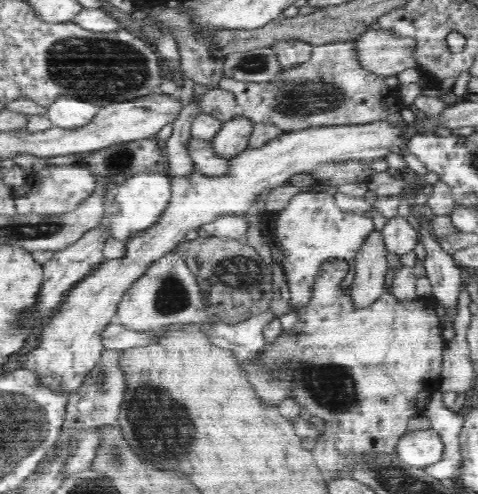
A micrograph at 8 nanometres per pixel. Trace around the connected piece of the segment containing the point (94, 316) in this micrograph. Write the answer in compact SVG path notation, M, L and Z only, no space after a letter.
M377 120L372 123L354 123L344 124L341 126L324 126L311 127L296 132L282 133L275 139L271 139L261 148L246 149L239 152L229 160L230 174L222 177L206 177L196 172L196 169L183 177L171 176L171 202L164 209L159 221L152 228L146 230L144 234L136 234L126 240L126 252L122 258L105 259L80 282L74 285L74 288L66 294L63 303L48 318L45 326L40 333L38 346L26 354L22 368L27 366L28 370L38 371L43 386L52 388L65 388L68 396L72 396L82 387L86 381L86 374L90 374L97 363L100 361L104 352L103 332L111 324L111 320L117 312L117 304L121 296L136 279L140 278L146 269L154 262L158 261L166 253L172 252L175 246L185 240L186 234L190 230L199 230L203 224L214 222L216 218L224 214L245 215L260 192L284 186L292 176L301 172L308 172L313 167L319 167L325 163L346 163L347 161L365 161L370 162L377 158L383 158L387 154L396 150L396 142L403 138L404 133L408 131L408 124L404 122L402 128L395 128L388 123L388 120Z

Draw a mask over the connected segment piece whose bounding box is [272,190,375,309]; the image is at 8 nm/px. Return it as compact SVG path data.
M315 190L295 194L286 208L276 211L274 222L276 226L272 234L280 242L290 304L297 309L310 304L316 277L326 260L345 260L349 264L349 272L343 278L342 287L346 289L351 286L355 276L356 253L368 234L375 229L374 218L370 214L342 212L334 201L334 195Z

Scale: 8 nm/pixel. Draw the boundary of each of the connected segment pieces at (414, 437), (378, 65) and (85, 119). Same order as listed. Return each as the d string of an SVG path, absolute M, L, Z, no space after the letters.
M432 428L416 430L404 434L398 440L396 452L398 460L404 465L424 468L442 460L444 443L438 432Z
M367 30L356 40L356 51L362 67L375 74L395 76L407 68L414 68L415 40L409 36L394 36L389 30Z
M56 97L46 113L53 127L72 130L87 126L99 109L90 101L76 97Z

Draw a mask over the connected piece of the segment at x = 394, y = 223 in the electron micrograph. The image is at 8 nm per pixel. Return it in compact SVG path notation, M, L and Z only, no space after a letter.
M399 214L394 218L388 218L383 230L385 247L392 254L408 254L416 248L420 236L416 230Z

